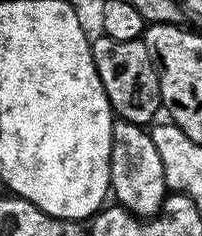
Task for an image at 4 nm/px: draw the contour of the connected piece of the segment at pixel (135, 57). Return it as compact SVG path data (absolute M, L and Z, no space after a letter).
M102 34L96 36L91 40L91 53L97 66L97 74L101 78L101 86L105 86L105 94L111 103L112 113L120 120L150 125L158 117L155 115L161 112L161 101L157 70L153 66L153 58L149 58L145 42L141 38L117 42L117 38Z

